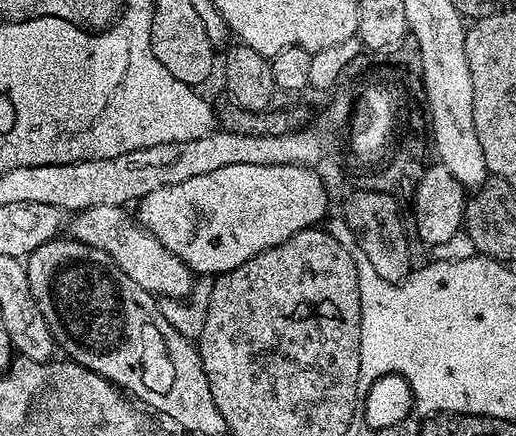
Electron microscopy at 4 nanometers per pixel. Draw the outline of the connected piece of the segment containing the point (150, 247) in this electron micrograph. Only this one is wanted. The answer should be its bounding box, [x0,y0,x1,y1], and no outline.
[68,206,192,296]

